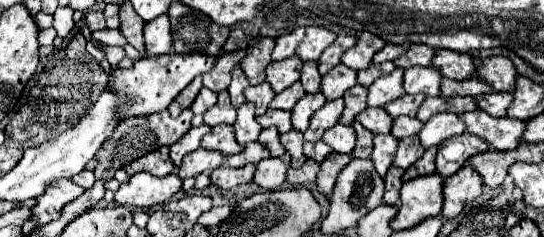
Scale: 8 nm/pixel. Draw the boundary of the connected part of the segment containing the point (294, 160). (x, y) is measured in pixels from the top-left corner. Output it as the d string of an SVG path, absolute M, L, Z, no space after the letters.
M287 132L281 136L281 144L285 146L285 150L291 154L291 166L293 168L299 168L303 162L305 162L305 156L303 156L303 134L301 132Z

